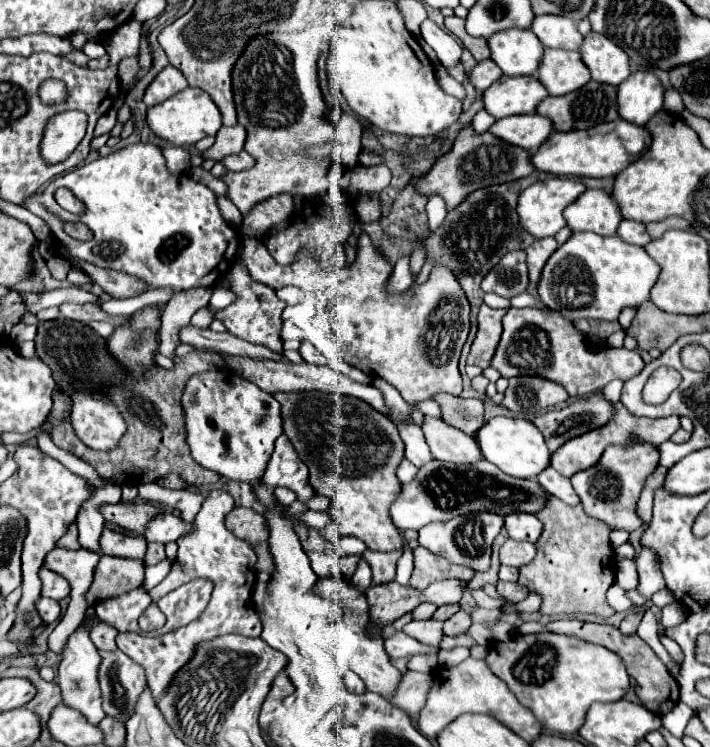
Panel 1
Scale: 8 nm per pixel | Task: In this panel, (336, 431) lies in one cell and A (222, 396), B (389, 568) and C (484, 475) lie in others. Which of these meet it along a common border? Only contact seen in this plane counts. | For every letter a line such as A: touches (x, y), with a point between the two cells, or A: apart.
A: touches (280, 411)
B: touches (385, 551)
C: touches (391, 515)

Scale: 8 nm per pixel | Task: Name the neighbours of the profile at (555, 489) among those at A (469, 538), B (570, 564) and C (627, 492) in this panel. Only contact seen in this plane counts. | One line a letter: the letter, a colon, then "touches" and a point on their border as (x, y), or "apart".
A: apart
B: touches (564, 502)
C: touches (575, 490)

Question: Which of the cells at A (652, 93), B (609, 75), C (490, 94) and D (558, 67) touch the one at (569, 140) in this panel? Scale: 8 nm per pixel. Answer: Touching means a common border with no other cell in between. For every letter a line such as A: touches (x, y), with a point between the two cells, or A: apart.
A: touches (630, 122)
B: apart
C: apart
D: apart

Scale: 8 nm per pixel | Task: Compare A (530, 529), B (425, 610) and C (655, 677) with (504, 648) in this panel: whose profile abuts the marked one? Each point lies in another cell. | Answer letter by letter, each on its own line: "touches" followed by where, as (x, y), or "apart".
A: apart
B: apart
C: touches (595, 644)

